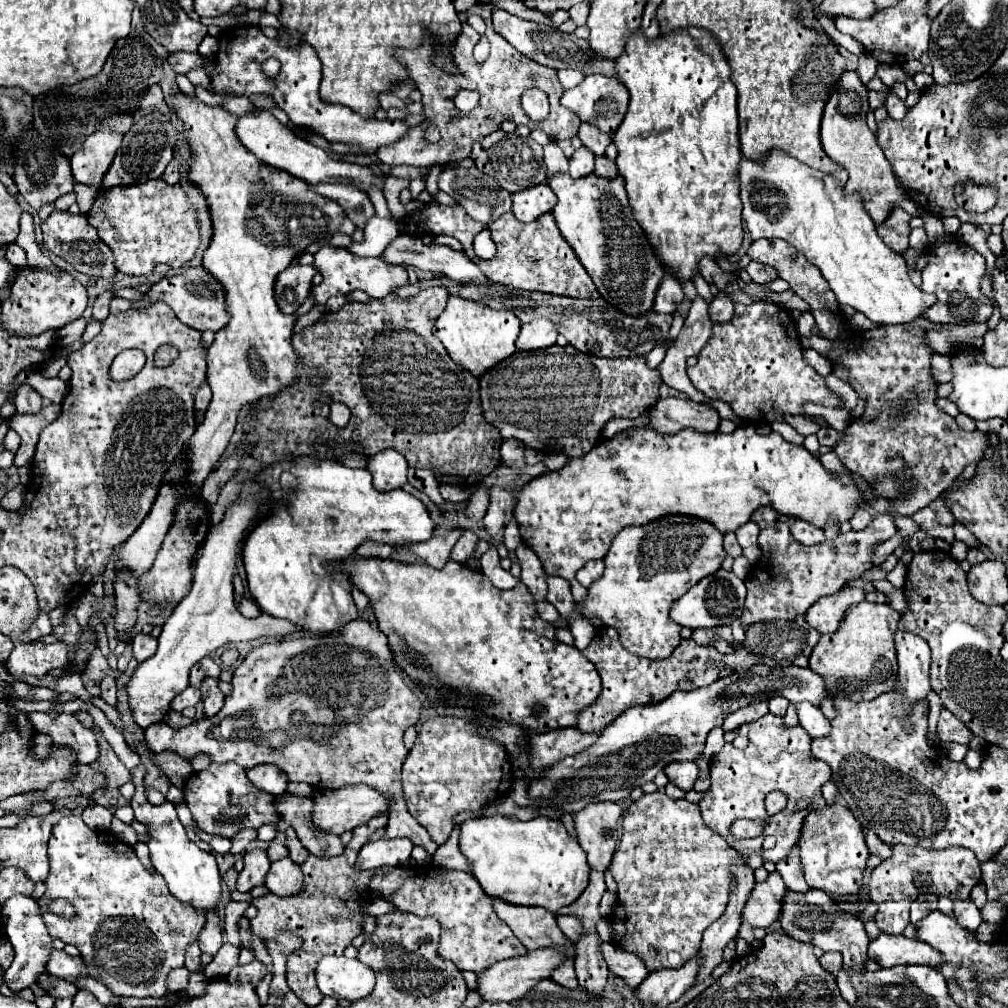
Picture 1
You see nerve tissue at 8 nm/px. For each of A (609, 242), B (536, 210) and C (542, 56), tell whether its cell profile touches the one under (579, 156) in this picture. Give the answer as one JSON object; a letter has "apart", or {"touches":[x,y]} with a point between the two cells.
{"A":{"touches":[578,178]},"B":"apart","C":"apart"}

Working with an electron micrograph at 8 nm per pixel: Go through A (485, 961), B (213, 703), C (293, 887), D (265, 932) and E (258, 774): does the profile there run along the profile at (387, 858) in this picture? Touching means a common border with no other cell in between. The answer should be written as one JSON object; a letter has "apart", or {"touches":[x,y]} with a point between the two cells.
{"A":{"touches":[391,866]},"B":"apart","C":"apart","D":{"touches":[356,860]},"E":"apart"}

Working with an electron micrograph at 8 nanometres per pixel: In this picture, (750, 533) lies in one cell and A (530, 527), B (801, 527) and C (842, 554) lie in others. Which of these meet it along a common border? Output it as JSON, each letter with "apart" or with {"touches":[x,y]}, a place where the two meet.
{"A":{"touches":[742,524]},"B":"apart","C":{"touches":[757,541]}}

